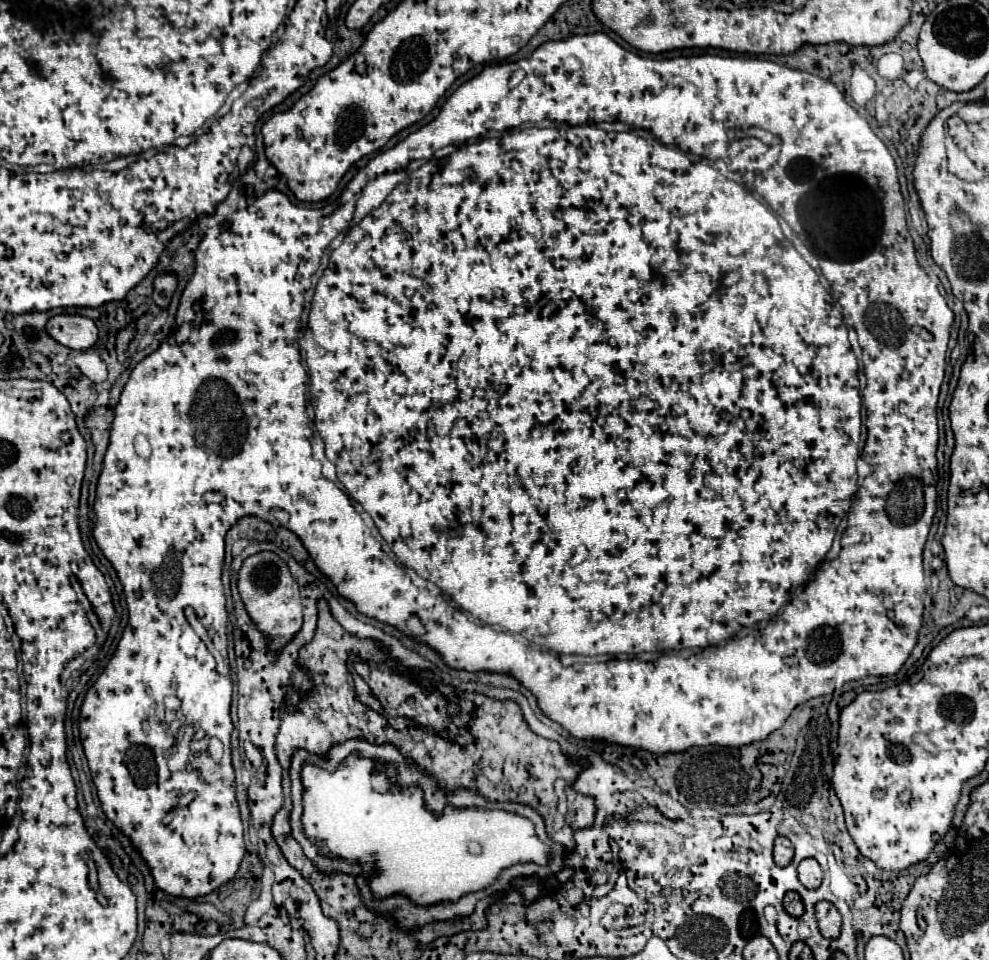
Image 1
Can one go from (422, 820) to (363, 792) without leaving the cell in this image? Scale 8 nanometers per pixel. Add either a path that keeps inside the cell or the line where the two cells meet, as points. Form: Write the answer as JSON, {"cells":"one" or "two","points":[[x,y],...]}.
{"cells":"one","points":[[392,812]]}

